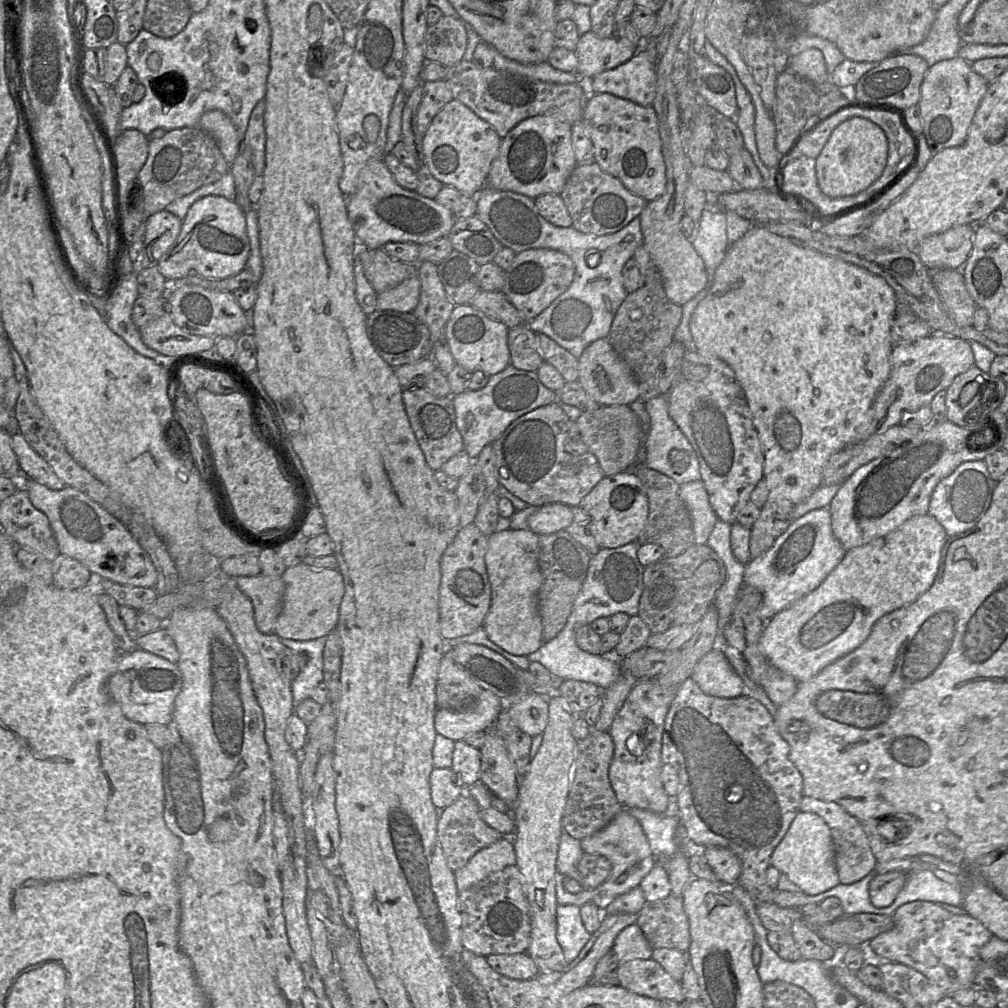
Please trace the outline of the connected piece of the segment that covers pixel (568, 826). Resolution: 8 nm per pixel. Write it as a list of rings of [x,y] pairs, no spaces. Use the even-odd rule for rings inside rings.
[[[591,730],[590,734],[577,740],[577,758],[562,827],[572,837],[582,840],[604,828],[623,809],[609,780],[609,767],[614,755],[614,743],[608,731]]]

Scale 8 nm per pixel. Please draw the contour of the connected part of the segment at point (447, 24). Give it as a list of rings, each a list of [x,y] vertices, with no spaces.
[[[442,15],[434,24],[429,25],[425,38],[425,57],[427,61],[439,62],[446,67],[460,62],[467,47],[467,27],[462,19]]]

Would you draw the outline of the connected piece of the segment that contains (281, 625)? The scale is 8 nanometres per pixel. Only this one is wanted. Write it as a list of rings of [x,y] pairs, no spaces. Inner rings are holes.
[[[303,562],[286,568],[281,578],[285,583],[282,610],[273,632],[279,637],[298,641],[326,637],[335,629],[345,584],[338,569],[309,566]]]

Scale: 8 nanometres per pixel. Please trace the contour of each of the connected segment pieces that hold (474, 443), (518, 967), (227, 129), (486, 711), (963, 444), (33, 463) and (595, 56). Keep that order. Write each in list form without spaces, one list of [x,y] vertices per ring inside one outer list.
[[[512,365],[488,377],[487,384],[482,389],[466,390],[453,395],[456,426],[462,436],[464,450],[474,461],[483,448],[498,439],[513,421],[557,400],[557,393],[546,388],[536,372],[521,371]]]
[[[527,952],[517,954],[490,954],[488,964],[501,975],[516,980],[528,980],[538,975],[539,968]]]
[[[209,110],[201,116],[198,126],[215,139],[223,157],[231,165],[241,149],[243,138],[229,116],[220,110]]]
[[[482,690],[475,704],[469,709],[452,711],[438,708],[434,717],[435,730],[453,741],[463,740],[471,733],[494,727],[505,705],[507,704],[492,692]]]
[[[945,419],[934,422],[909,441],[888,454],[885,454],[857,469],[844,483],[828,506],[831,515],[831,528],[834,536],[848,551],[883,537],[897,529],[908,519],[927,514],[932,493],[937,484],[949,476],[960,464],[967,461],[984,460],[988,455],[1001,449],[1001,436],[993,432],[989,440],[982,440],[976,432],[961,427]]]
[[[19,432],[11,434],[11,447],[18,459],[19,474],[26,479],[38,482],[51,490],[61,490],[66,486]]]
[[[592,30],[580,35],[575,52],[578,58],[576,73],[580,79],[615,68],[629,60],[640,49],[626,38],[617,35],[600,37]]]

